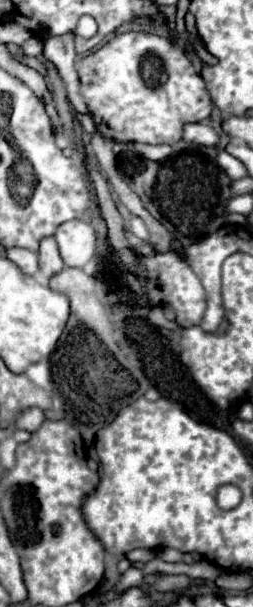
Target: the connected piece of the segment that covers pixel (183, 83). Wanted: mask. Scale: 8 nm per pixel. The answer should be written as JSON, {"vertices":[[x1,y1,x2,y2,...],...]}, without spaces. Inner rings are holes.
{"vertices":[[123,33,87,55,79,65,81,95,97,131,115,141,173,145,187,123,203,121,211,113,211,97,187,55,169,39,149,33]]}

